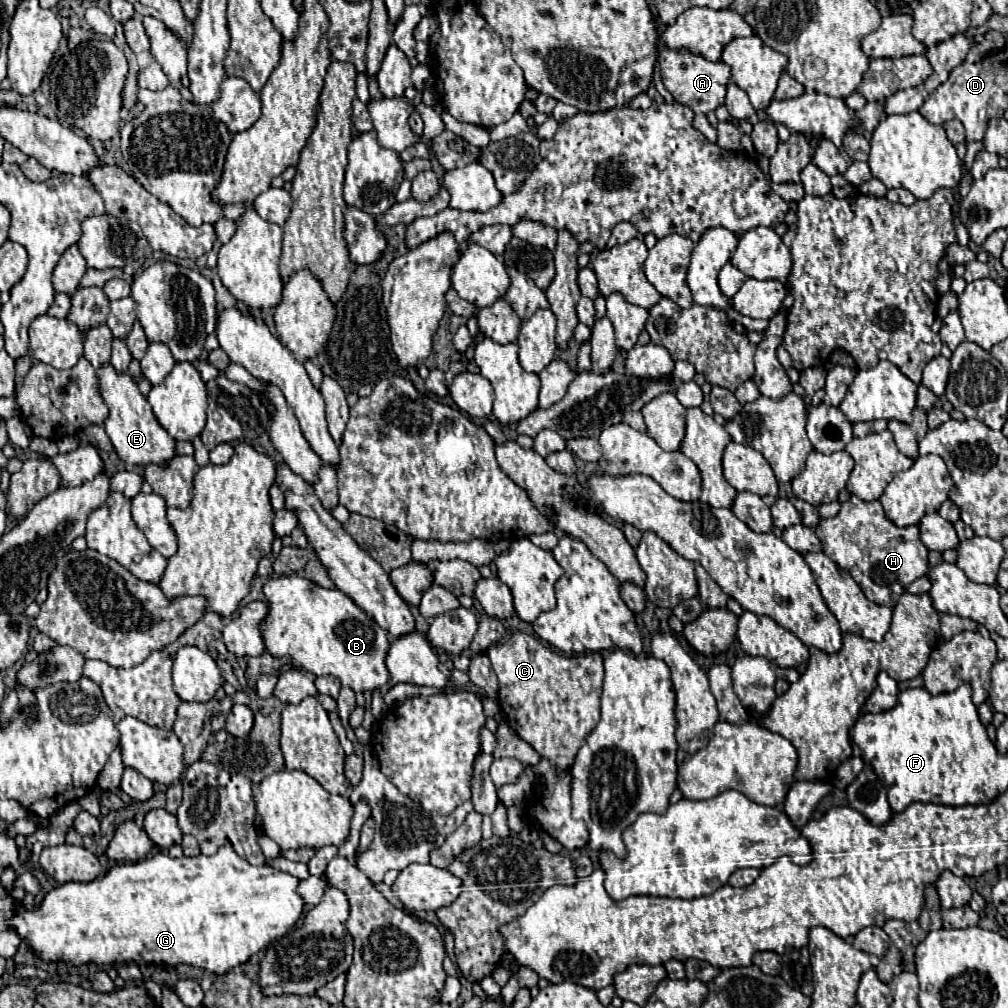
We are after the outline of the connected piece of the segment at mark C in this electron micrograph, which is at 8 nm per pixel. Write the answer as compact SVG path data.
M516 632L506 642L490 646L488 658L498 676L498 702L506 724L540 756L556 768L566 770L590 734L590 728L598 724L598 692L604 678L602 656L598 652L562 656L534 636Z

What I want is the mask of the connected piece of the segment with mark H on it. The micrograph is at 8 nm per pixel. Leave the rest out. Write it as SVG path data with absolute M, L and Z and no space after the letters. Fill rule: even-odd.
M850 496L834 518L820 520L814 530L822 544L822 552L828 552L830 560L850 572L866 598L876 604L894 608L904 588L928 570L928 548L920 542L918 526L898 528L886 518L878 500L864 502Z

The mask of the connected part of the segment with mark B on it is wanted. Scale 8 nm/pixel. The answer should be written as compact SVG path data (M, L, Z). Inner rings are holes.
M292 574L270 578L264 584L268 614L260 622L266 652L286 658L292 666L302 666L314 676L334 676L354 692L376 690L390 680L384 664L390 636L354 600L338 588L322 588L316 582Z

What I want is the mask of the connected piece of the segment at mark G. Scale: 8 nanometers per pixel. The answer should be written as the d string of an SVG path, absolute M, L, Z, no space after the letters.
M222 846L216 854L212 856L204 856L204 854L198 854L198 856L180 856L180 858L172 858L170 854L152 854L136 864L128 862L128 864L118 864L114 868L108 870L106 876L102 878L96 878L92 882L66 882L58 888L54 888L52 892L48 892L42 900L42 904L28 912L24 908L18 910L18 914L14 916L12 920L12 928L24 938L28 940L30 948L34 952L40 954L42 960L46 962L52 962L52 960L64 960L64 962L70 962L70 964L86 964L86 962L96 962L96 964L106 964L106 966L114 966L114 964L120 964L120 962L136 962L136 964L164 964L164 966L178 966L178 964L188 964L188 966L194 966L194 968L202 968L202 970L208 970L208 972L214 972L214 974L226 974L230 972L232 968L236 966L242 966L246 964L254 954L258 954L260 950L268 948L274 940L282 938L284 934L288 934L296 922L300 920L302 912L304 912L304 898L296 892L300 880L292 874L286 874L282 870L276 870L272 868L270 864L262 864L262 866L252 866L248 860L240 858L230 846Z

